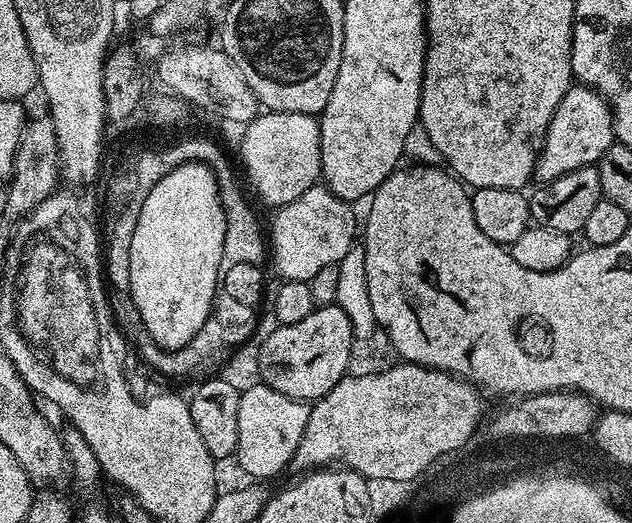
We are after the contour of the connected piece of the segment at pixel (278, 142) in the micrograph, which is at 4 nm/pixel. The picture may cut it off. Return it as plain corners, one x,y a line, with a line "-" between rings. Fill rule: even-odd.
266,110
258,114
244,128
245,136
241,139
241,163
244,178
249,178
248,186
257,190
257,195
265,203
270,203
273,209
295,201
307,189
318,186
321,176
320,163
320,125
312,115
299,112
279,112

